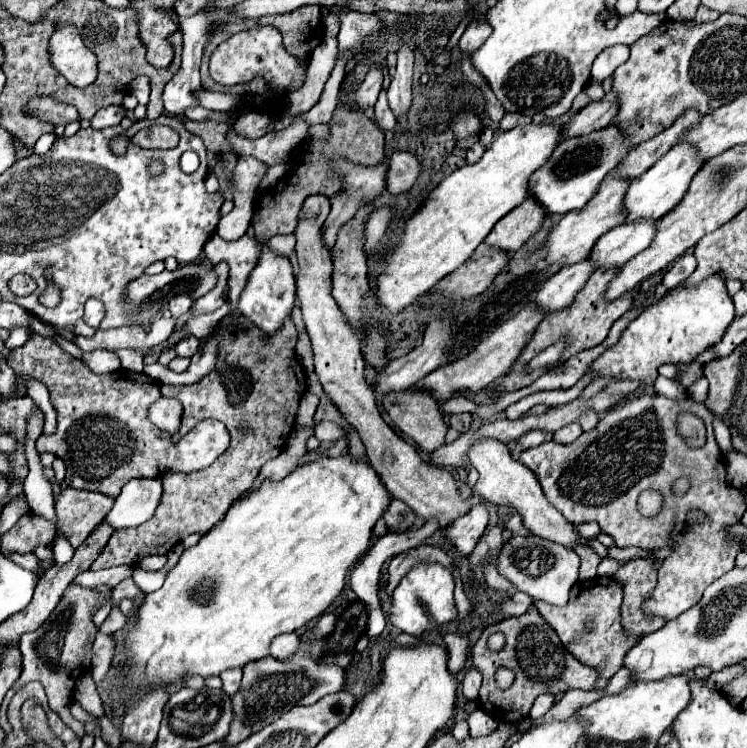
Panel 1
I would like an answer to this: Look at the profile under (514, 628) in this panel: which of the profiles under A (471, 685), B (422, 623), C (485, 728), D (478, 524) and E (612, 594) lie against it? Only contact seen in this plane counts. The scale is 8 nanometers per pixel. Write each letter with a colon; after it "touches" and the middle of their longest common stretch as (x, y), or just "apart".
A: touches (481, 680)
B: apart
C: touches (489, 714)
D: apart
E: touches (582, 662)

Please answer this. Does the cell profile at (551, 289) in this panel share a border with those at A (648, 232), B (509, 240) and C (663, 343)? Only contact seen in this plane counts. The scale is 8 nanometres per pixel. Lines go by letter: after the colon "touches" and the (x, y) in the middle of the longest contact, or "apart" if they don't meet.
A: touches (593, 262)
B: apart
C: apart

